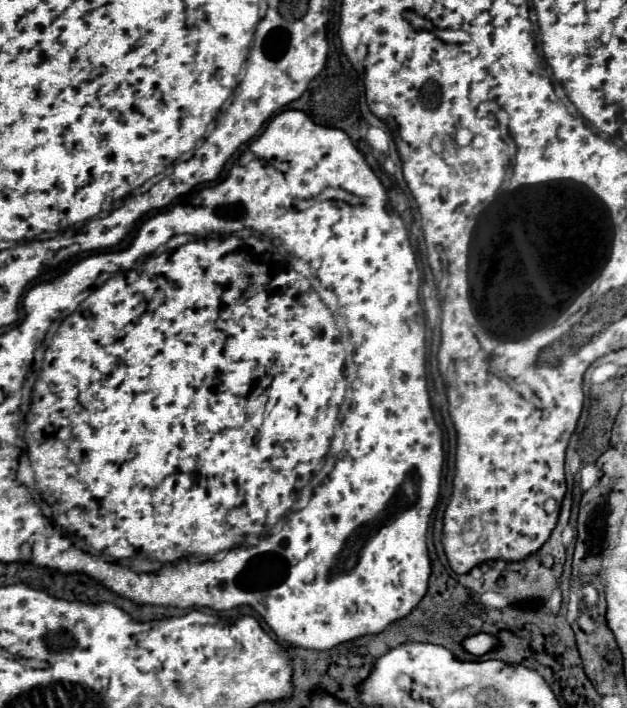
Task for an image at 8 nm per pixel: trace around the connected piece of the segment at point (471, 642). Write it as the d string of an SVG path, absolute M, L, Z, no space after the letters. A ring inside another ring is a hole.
M479 633L479 635L473 635L473 637L467 637L463 641L463 647L473 653L473 655L485 655L489 653L491 649L497 647L497 639L493 635L487 635L487 633Z

